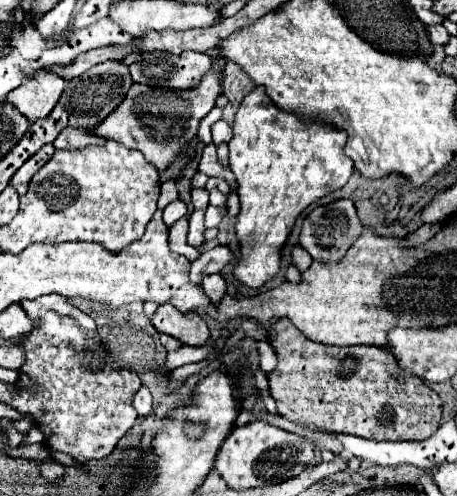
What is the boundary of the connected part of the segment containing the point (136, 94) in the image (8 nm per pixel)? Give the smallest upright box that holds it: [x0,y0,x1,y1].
[90,47,224,169]

